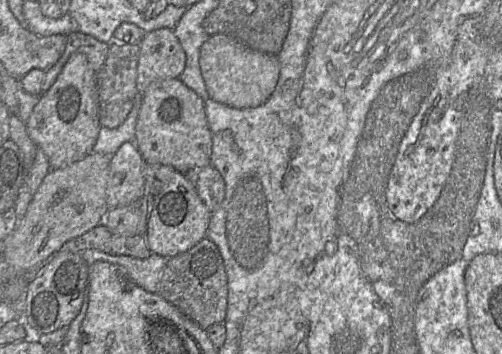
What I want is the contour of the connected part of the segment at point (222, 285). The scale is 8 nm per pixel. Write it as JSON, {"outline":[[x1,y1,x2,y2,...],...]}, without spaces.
{"outline":[[206,236,188,251,169,258,158,294,203,329,223,323,227,311,228,283,218,247]]}

